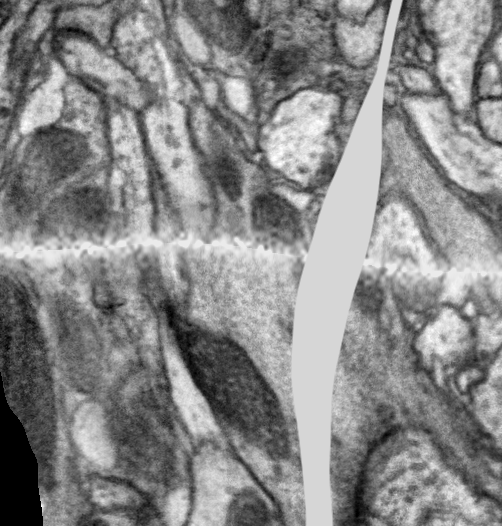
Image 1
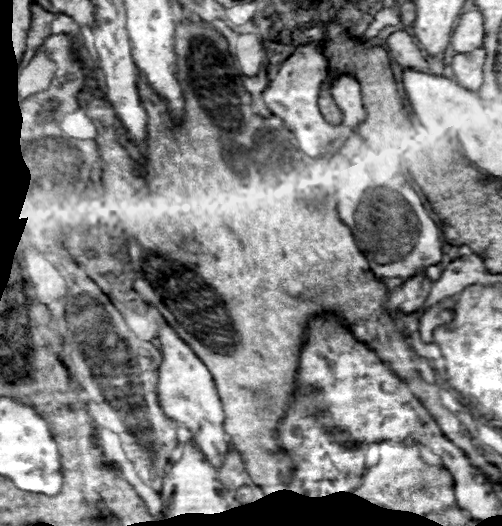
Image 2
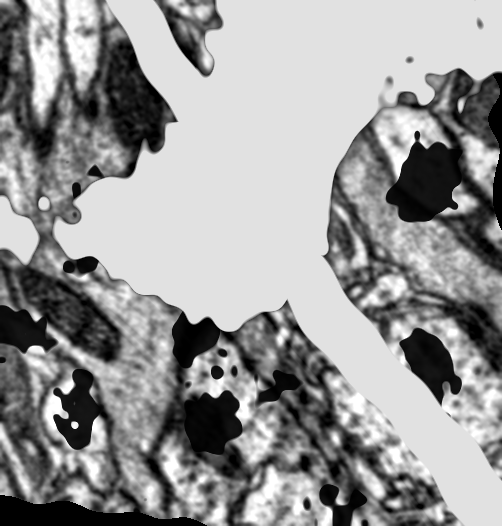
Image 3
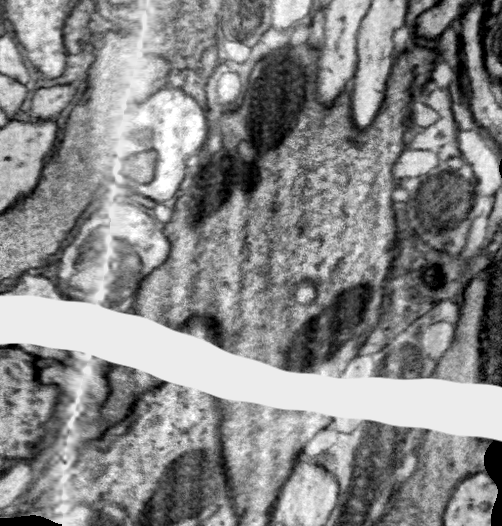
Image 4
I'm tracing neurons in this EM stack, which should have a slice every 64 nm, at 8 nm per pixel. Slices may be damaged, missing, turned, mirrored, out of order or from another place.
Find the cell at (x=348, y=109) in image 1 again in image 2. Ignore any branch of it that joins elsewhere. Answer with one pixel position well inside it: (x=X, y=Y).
(x=386, y=17)

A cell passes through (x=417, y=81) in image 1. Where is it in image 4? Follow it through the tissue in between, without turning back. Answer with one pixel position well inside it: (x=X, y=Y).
(x=46, y=103)

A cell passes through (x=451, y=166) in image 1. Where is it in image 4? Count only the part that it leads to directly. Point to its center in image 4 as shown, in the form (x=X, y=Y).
(x=8, y=169)

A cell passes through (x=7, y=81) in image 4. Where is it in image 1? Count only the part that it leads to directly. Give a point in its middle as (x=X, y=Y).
(x=493, y=116)

